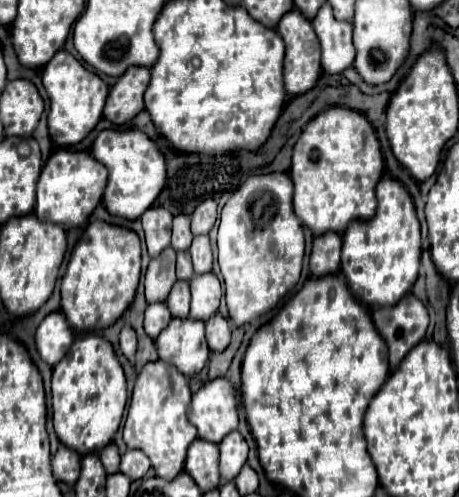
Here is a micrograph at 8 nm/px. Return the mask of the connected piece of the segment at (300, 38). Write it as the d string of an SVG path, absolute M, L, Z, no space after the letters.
M286 13L278 23L278 33L286 43L284 85L288 95L296 97L310 91L320 77L320 43L312 25L298 13Z

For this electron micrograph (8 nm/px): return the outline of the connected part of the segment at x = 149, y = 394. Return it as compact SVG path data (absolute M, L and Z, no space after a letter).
M164 361L146 363L134 385L124 425L124 443L128 449L142 449L152 463L154 475L164 481L172 481L184 469L186 451L196 439L196 429L186 417L190 409L190 395L188 379L174 369L174 365Z

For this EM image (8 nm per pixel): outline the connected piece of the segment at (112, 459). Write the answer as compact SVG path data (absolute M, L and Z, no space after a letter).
M110 443L108 447L104 447L104 449L100 451L100 461L102 461L102 465L104 465L104 469L106 469L108 475L110 475L110 473L118 473L120 455L118 455L118 449L116 449L114 443Z

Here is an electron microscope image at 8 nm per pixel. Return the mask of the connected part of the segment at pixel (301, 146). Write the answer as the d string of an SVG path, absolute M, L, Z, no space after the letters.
M330 107L314 117L302 131L298 143L294 145L290 177L294 186L293 207L296 217L308 227L316 237L328 231L342 235L350 221L366 221L376 213L376 183L382 179L385 163L376 139L376 133L368 119L348 107Z

